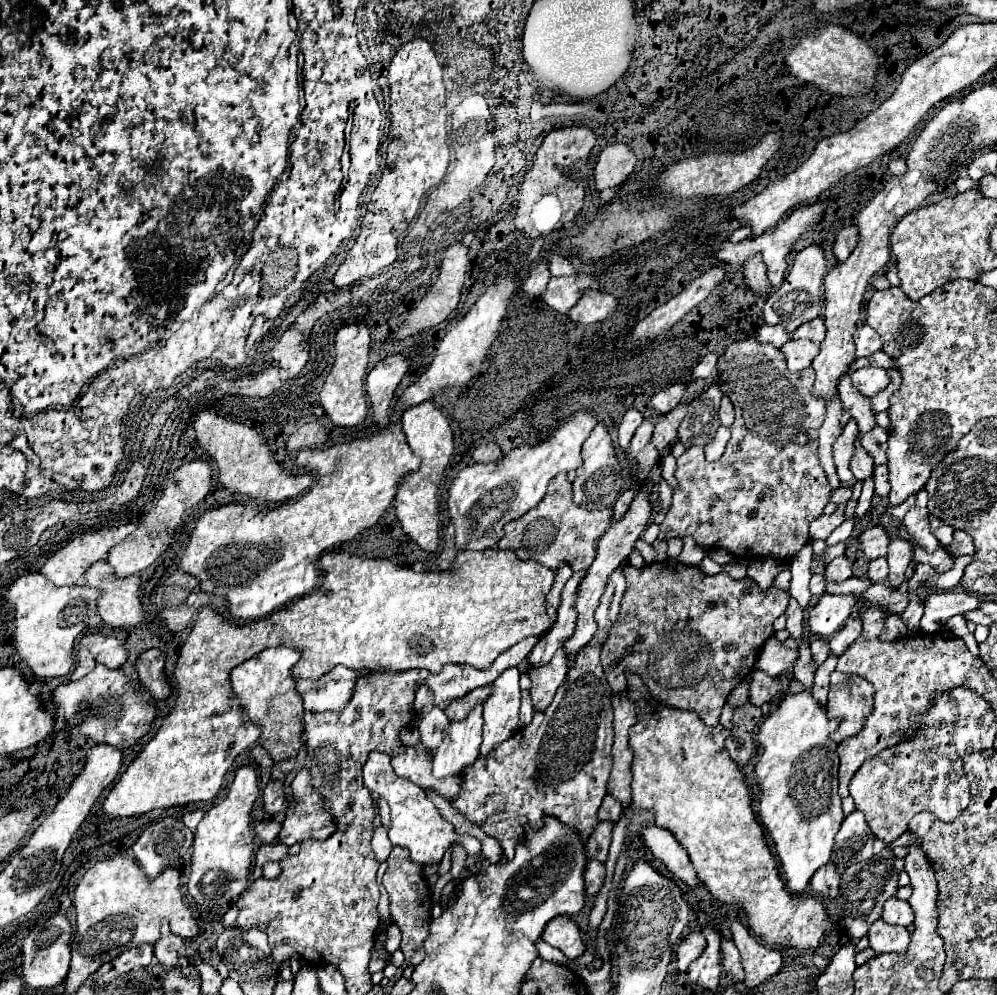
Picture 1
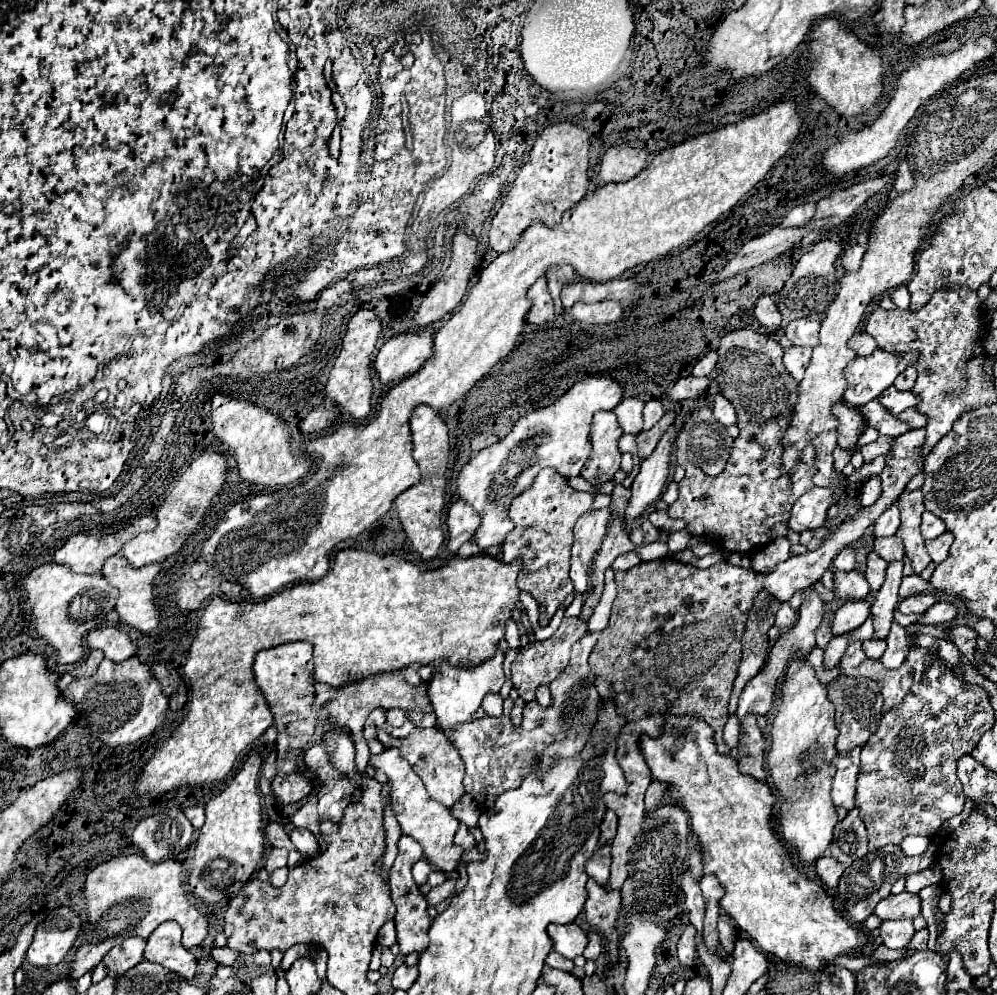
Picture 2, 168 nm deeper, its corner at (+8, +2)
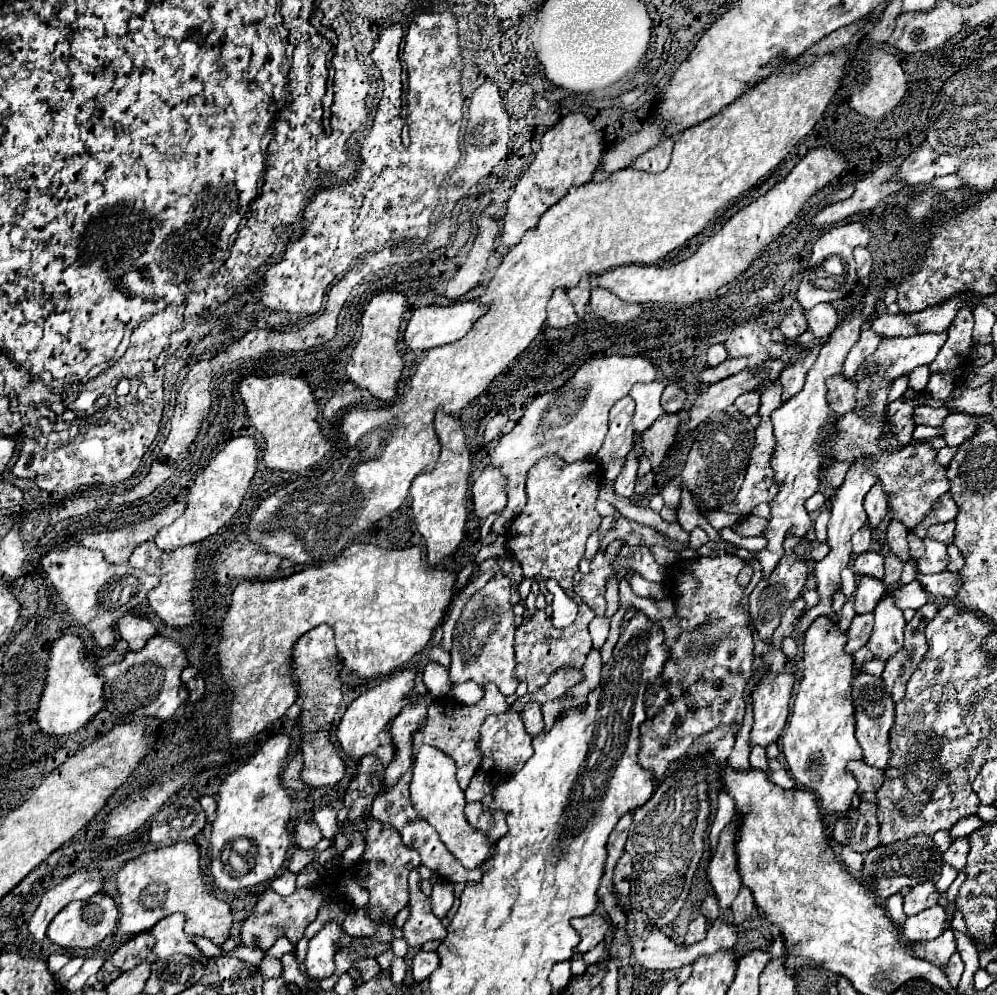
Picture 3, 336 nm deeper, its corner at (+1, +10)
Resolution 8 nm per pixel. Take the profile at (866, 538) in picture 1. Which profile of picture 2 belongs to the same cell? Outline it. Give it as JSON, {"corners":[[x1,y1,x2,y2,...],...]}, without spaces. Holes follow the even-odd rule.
{"corners":[[896,536,874,538,872,550,874,550,876,554,880,554,880,558,886,558,886,562,902,560,902,558,904,558,904,546,902,546,902,540,898,540]]}

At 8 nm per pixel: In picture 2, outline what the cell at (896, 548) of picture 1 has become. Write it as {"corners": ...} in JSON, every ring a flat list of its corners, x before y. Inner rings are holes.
{"corners":[[894,560,886,568,886,580,876,594,876,602,872,606,876,638,886,638,892,624,892,614,898,604,898,586,902,580,902,562]]}

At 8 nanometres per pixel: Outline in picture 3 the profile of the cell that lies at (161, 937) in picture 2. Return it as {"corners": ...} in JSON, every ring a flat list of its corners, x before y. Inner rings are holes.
{"corners":[[171,914,165,916,161,922,157,922,151,928,151,934,155,936,155,948,153,954,161,960,173,956,173,954,189,954,193,958,199,958,197,946,191,942,191,938,183,930,185,916,183,914]]}

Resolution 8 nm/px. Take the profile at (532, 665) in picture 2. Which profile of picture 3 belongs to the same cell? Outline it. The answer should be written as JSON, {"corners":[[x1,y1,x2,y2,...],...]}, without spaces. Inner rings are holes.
{"corners":[[581,602,579,604,579,614,575,618,575,634,569,634,569,630,557,630,553,628,551,618,541,610,535,612,535,616,527,622,523,622,517,632,515,632,515,660,517,660,517,668,515,668,515,678,519,682,527,682,529,692,537,692,541,686,547,684,549,676,561,668,561,666,573,666,573,668,581,668,589,650,591,650,591,638,587,632,589,622,595,618,593,610]]}

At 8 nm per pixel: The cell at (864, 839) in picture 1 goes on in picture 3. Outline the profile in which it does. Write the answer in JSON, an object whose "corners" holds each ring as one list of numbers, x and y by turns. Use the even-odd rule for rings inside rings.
{"corners":[[861,802,857,808,849,808,835,824,835,842,857,852,869,852,879,846,879,822,877,806,873,802]]}

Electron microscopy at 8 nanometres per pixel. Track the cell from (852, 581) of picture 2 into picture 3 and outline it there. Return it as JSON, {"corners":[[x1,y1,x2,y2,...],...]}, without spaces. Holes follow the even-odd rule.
{"corners":[[865,552,861,556,857,556,855,560,855,570,861,574,861,576,873,576,873,578,879,578,883,580,883,574,885,574,885,558,877,552]]}

